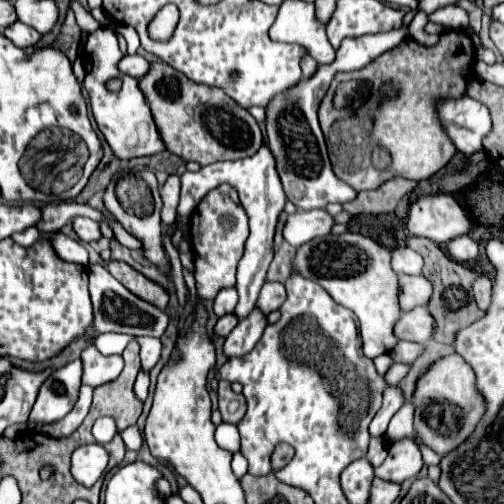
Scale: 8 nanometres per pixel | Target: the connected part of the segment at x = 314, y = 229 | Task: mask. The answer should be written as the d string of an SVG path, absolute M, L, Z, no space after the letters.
M324 209L314 211L296 211L288 215L286 225L282 229L282 237L292 245L300 247L314 237L328 235L334 225L334 219Z

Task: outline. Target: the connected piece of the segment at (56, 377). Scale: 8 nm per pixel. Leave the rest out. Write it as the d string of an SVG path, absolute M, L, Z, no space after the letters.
M80 359L54 371L38 391L38 399L32 407L30 421L54 423L66 417L78 399L80 385L82 385Z

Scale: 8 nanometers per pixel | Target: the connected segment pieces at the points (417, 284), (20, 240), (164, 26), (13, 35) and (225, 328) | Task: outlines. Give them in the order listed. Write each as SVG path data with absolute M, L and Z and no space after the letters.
M400 275L400 309L410 311L418 305L426 305L432 295L432 283L422 275Z
M30 227L30 229L26 229L24 233L12 235L12 239L14 239L18 245L22 245L22 247L32 247L32 245L38 241L38 237L40 237L40 231L38 231L36 227Z
M164 5L160 13L150 23L150 37L152 39L170 39L178 23L178 9L176 5Z
M20 21L12 23L10 27L6 27L6 29L4 29L4 35L6 35L16 47L22 47L22 49L26 49L26 47L30 47L30 45L36 45L38 39L40 39L40 33L36 33L36 29L28 27L28 25L20 23Z
M224 315L224 317L220 317L218 321L216 321L216 325L214 325L214 333L218 335L218 337L228 337L228 333L236 327L236 323L238 323L238 319L236 319L236 315Z

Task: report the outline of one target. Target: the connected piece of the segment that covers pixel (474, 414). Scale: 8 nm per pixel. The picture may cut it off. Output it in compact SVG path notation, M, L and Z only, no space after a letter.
M452 353L430 363L428 369L418 377L412 395L414 405L414 429L418 437L434 449L438 455L446 455L456 449L464 437L472 433L480 417L484 415L484 399L476 393L476 377L468 363Z

